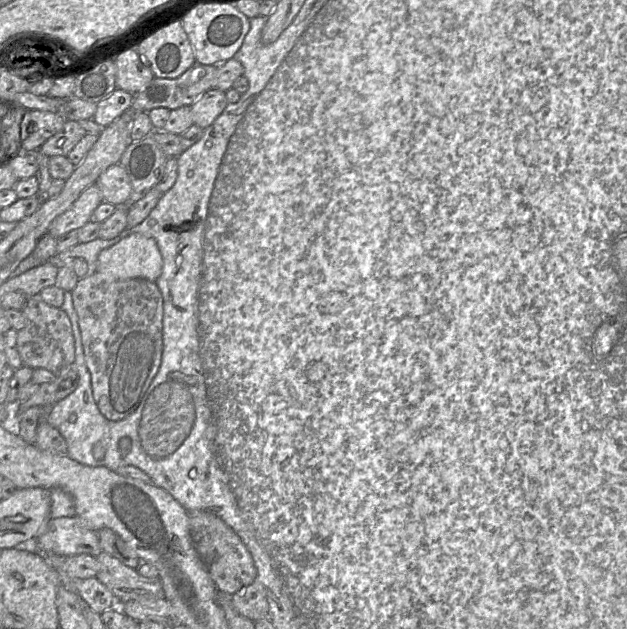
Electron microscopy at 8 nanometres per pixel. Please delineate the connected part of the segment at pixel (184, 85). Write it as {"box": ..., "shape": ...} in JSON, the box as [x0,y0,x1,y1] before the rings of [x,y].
{"box":[131,62,217,112],"shape":[[[195,62],[177,78],[158,78],[134,94],[131,109],[149,112],[154,108],[174,110],[191,106],[202,94],[215,87],[217,66]]]}

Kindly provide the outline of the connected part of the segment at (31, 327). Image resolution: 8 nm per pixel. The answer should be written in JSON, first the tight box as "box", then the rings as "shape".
{"box":[17,294,75,373],"shape":[[[40,294],[28,297],[22,309],[26,325],[18,331],[17,349],[23,366],[34,369],[47,369],[58,373],[75,361],[75,340],[72,324],[67,313],[61,308],[48,305]]]}

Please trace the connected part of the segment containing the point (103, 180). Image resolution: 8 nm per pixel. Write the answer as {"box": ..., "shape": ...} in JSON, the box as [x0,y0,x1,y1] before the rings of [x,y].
{"box":[97,163,132,206],"shape":[[[119,163],[108,167],[97,179],[102,199],[115,206],[123,206],[128,200],[132,186],[125,168]]]}

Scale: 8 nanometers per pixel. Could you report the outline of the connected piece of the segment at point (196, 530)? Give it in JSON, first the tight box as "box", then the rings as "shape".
{"box":[188,511,257,595],"shape":[[[193,511],[188,512],[188,515],[194,547],[205,563],[218,590],[232,595],[252,584],[257,577],[257,569],[251,553],[241,538],[212,512]]]}

